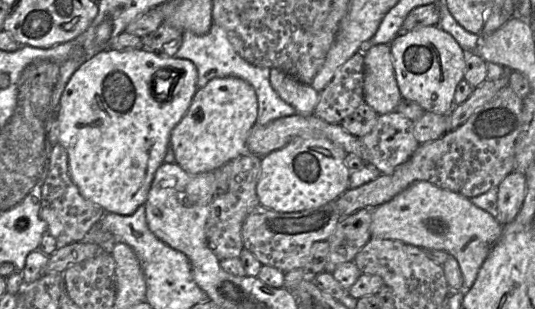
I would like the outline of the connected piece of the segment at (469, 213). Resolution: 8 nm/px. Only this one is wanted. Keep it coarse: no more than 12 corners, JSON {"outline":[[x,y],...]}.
{"outline":[[426,181],[372,209],[375,238],[454,256],[463,290],[502,235]]}

